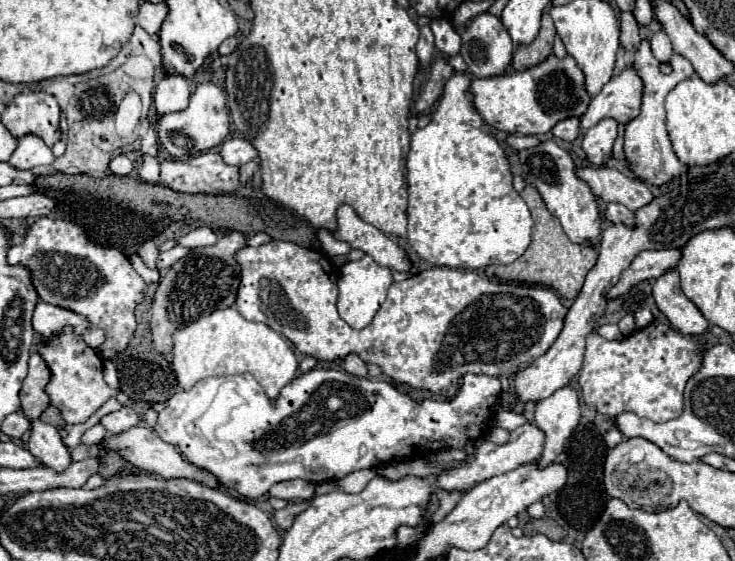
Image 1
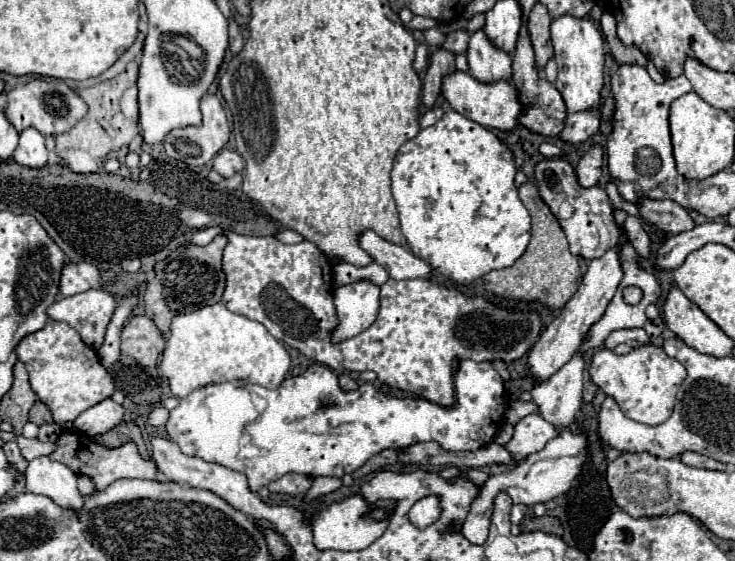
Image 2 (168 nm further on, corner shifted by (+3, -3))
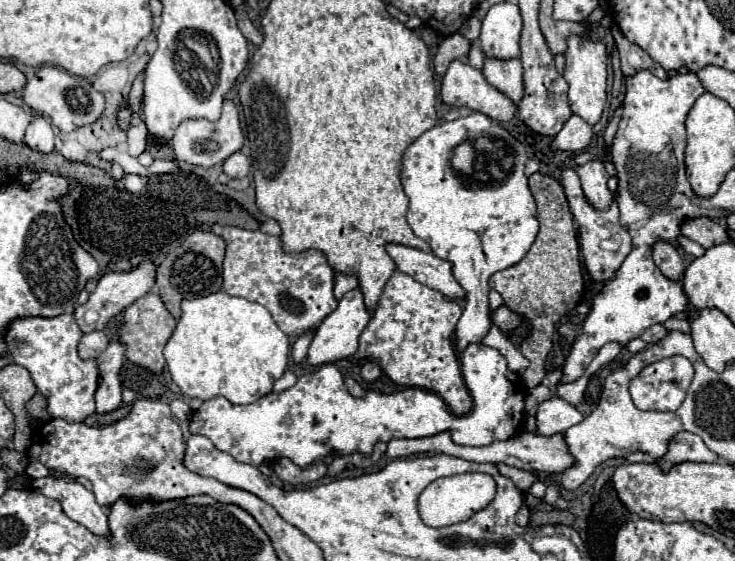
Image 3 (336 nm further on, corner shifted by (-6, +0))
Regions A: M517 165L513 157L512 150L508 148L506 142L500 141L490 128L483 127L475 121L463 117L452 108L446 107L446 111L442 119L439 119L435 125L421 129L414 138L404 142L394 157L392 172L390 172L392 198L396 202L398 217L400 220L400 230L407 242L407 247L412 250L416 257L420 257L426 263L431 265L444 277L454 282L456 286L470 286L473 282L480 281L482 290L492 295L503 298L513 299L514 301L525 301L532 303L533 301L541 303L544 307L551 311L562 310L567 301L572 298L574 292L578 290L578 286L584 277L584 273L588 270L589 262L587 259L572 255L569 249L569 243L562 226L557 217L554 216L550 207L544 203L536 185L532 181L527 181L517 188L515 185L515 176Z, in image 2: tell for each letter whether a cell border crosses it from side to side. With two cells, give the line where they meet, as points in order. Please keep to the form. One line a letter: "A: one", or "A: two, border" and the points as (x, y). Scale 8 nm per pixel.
A: two, border (519, 188), (518, 196), (530, 215), (527, 245), (509, 266), (492, 269), (480, 280)

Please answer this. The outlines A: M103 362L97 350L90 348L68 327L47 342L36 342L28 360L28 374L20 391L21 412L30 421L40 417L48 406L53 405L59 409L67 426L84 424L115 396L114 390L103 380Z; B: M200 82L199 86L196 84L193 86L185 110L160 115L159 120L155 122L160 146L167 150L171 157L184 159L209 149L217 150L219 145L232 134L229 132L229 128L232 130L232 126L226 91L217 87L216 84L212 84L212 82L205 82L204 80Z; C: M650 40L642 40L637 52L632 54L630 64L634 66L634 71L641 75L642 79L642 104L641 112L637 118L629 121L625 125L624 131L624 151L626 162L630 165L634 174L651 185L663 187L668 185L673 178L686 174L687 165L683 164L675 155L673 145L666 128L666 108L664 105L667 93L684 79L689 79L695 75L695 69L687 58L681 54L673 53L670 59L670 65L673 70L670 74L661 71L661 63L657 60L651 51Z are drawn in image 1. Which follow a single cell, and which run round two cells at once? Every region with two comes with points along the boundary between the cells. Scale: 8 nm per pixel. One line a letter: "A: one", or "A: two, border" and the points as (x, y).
A: two, border (33, 350), (48, 366), (49, 378), (45, 385), (45, 390), (51, 404)
B: one
C: one

